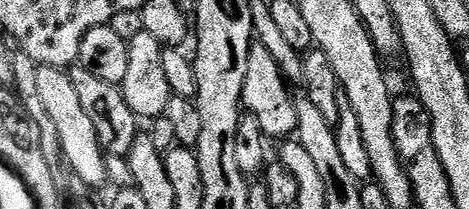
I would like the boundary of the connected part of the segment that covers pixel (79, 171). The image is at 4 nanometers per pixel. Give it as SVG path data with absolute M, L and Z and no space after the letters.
M38 67L37 72L40 101L43 102L48 117L55 122L68 171L73 171L72 175L88 184L90 188L100 189L100 184L104 185L107 180L107 166L105 165L107 153L101 147L99 134L95 134L91 114L87 114L83 102L79 102L79 94L75 94L75 86L71 82L68 71L59 68Z

